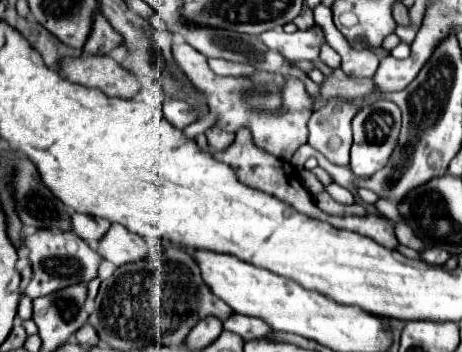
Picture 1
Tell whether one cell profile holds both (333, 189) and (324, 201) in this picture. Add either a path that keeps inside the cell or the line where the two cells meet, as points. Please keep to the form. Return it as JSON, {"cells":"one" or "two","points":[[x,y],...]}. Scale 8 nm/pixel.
{"cells":"two","points":[[326,190],[336,201],[339,201],[344,205],[351,205],[355,202]]}

